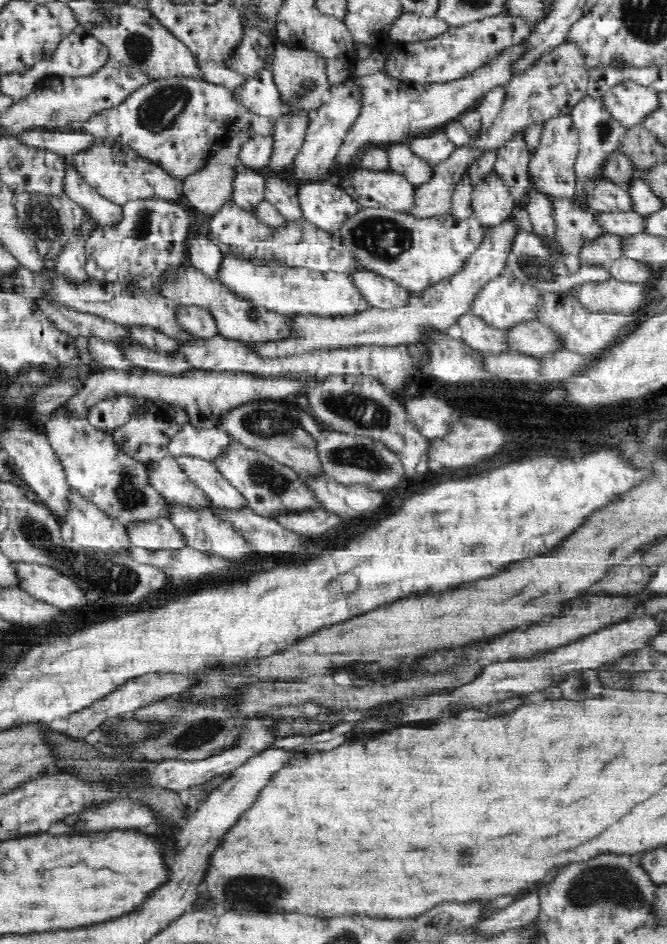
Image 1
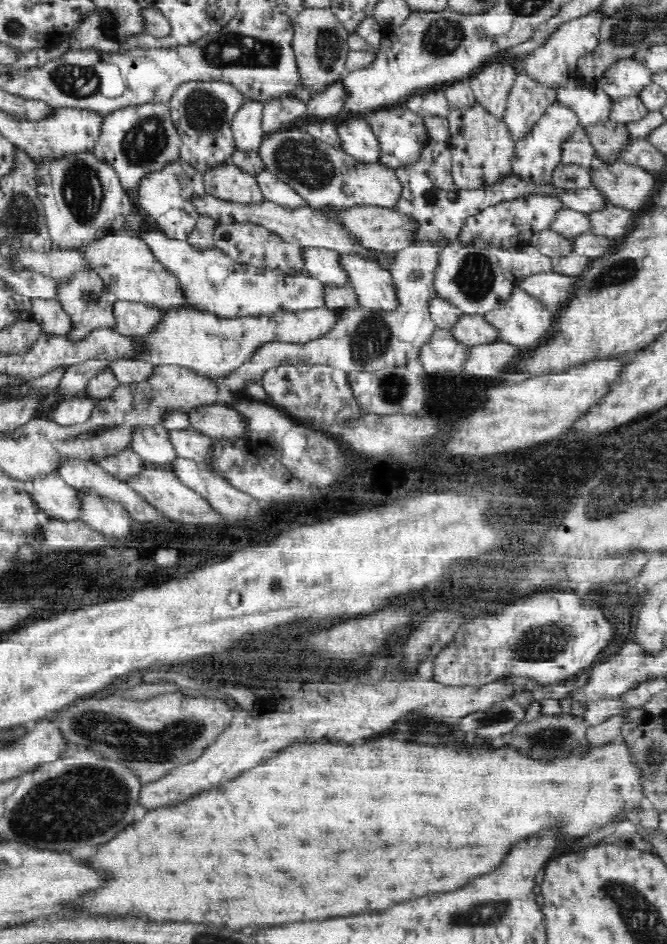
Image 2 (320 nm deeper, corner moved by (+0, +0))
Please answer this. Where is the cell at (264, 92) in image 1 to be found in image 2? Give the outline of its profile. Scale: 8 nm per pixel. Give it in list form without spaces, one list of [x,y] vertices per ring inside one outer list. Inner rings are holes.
[[[188,82],[180,84],[168,101],[170,121],[176,128],[182,140],[180,158],[184,163],[194,168],[200,175],[208,175],[214,168],[221,165],[232,165],[235,145],[232,135],[231,124],[235,115],[247,104],[247,97],[229,82]]]

